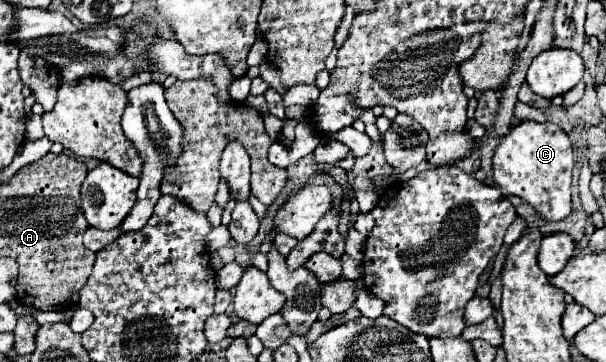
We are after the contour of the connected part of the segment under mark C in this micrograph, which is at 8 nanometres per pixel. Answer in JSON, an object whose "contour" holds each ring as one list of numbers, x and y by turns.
{"contour":[[522,122,506,134,494,154,494,182,502,192,520,196,528,202,540,218,558,222,572,212,570,184,572,184,574,152,568,134,552,122]]}

